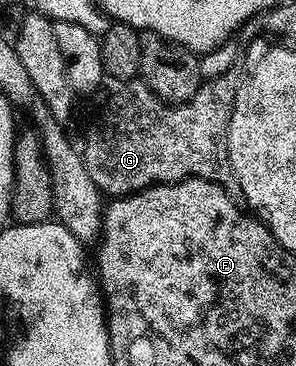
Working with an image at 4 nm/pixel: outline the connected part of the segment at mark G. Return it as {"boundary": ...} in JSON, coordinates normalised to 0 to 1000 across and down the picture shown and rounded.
{"boundary":[[[747,205],[689,219],[672,246],[608,287],[554,284],[480,216],[412,224],[399,240],[365,270],[361,290],[338,303],[334,322],[297,347],[294,388],[274,396],[280,443],[338,530],[372,533],[378,541],[422,538],[517,503],[568,505],[574,495],[618,495],[632,484],[686,484],[750,511],[760,533],[774,533],[794,560],[824,557],[821,525],[794,497],[780,437],[767,432],[767,350],[780,295],[794,287],[794,268],[780,260],[780,210]]]}

